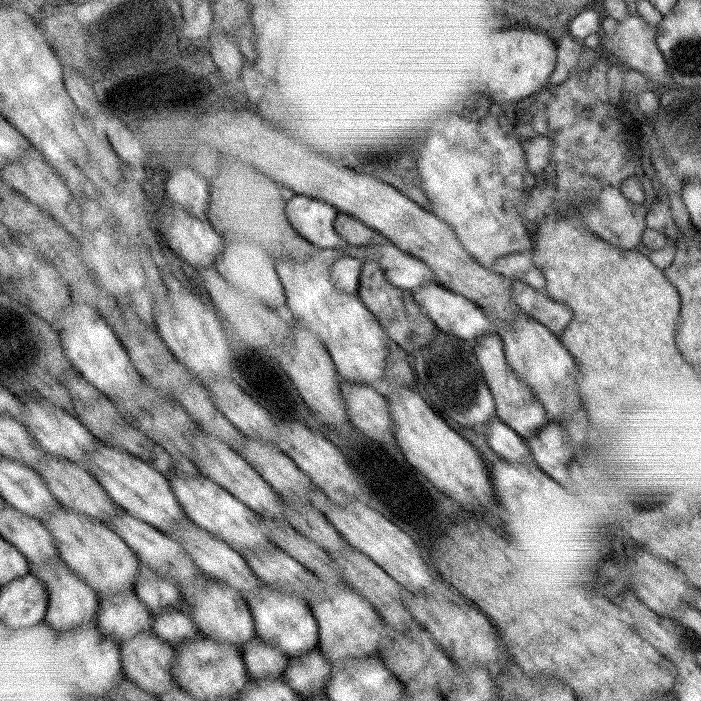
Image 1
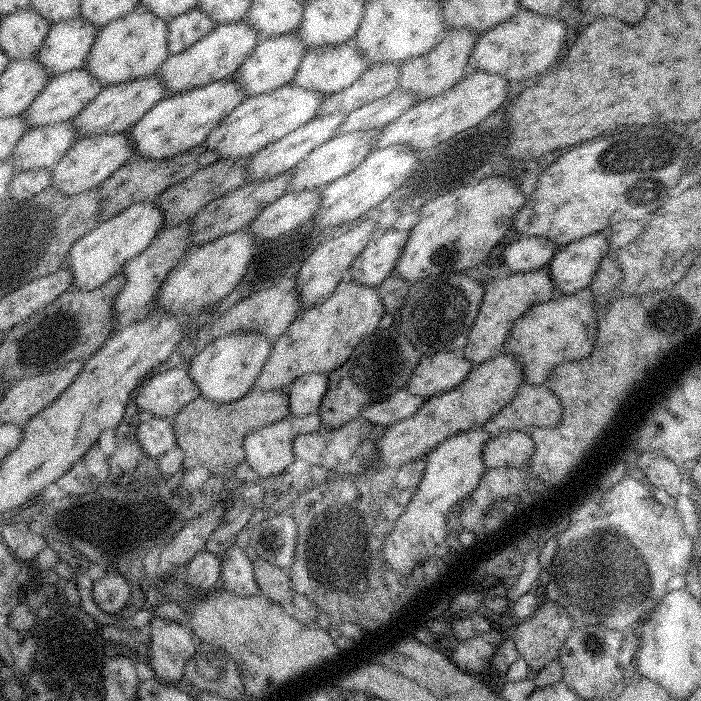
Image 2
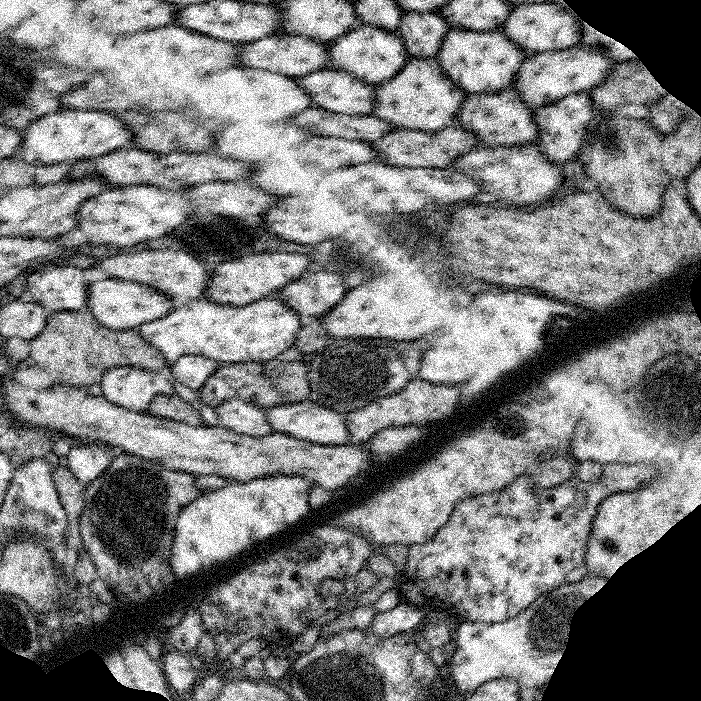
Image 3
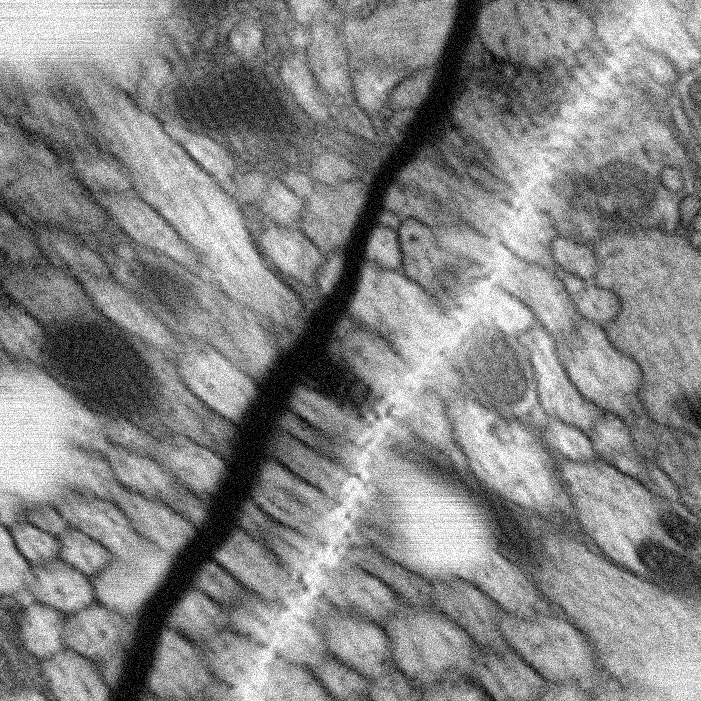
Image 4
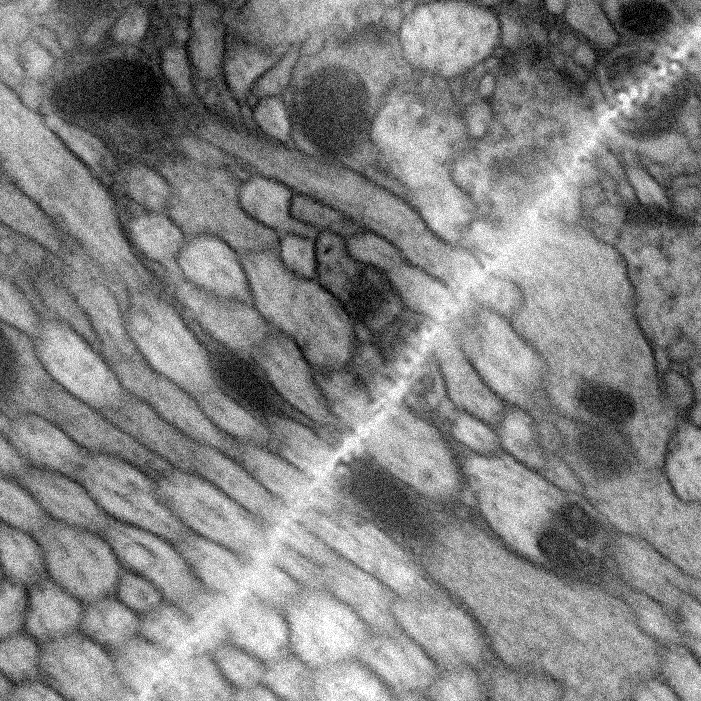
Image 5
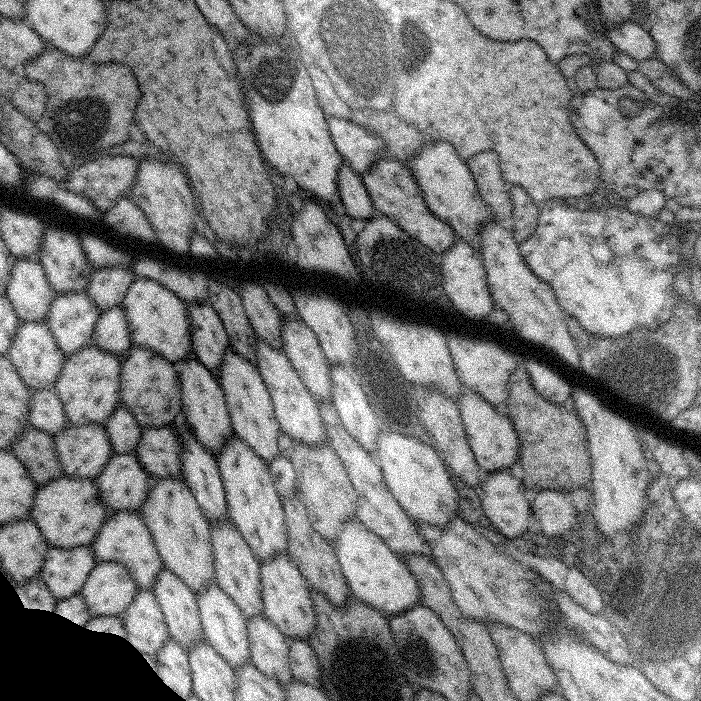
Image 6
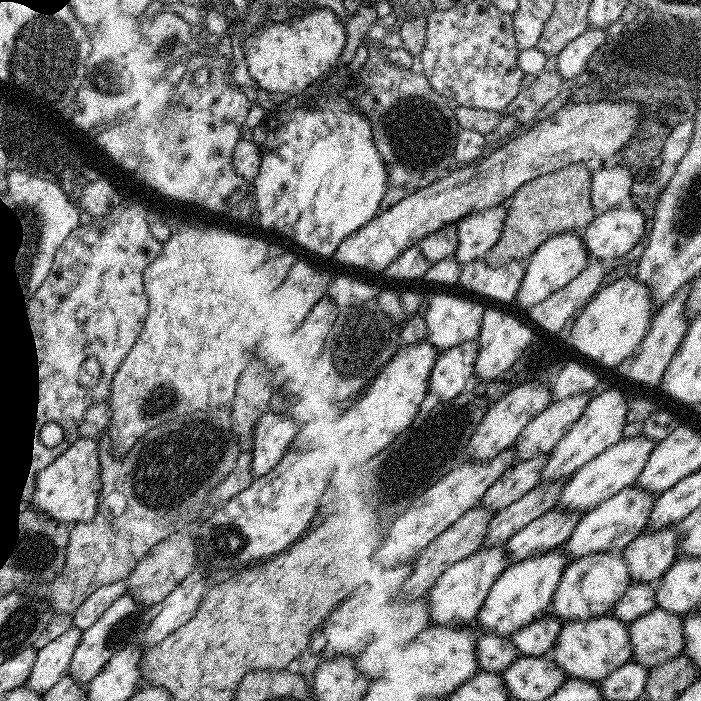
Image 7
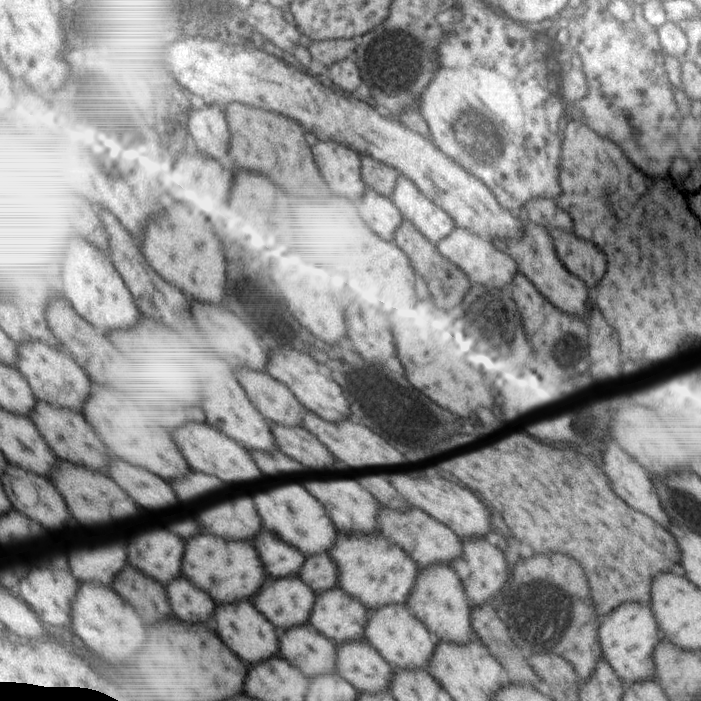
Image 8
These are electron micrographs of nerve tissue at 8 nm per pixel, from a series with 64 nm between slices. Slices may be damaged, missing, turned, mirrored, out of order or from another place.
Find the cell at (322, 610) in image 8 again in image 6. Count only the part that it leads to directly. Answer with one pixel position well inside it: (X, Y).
(66, 267)

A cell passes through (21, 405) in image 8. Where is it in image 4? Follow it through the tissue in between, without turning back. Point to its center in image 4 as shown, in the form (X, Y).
(139, 474)

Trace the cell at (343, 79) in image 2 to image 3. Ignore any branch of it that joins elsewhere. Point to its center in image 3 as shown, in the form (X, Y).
(340, 91)

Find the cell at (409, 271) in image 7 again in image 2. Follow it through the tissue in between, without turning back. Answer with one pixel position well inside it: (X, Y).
(401, 404)

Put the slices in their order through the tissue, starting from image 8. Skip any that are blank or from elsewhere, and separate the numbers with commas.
8, 7, 6, 1, 3, 5, 4, 2

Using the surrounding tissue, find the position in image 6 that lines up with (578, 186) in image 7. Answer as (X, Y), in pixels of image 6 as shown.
(568, 481)

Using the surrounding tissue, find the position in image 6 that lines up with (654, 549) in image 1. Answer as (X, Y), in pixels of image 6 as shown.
(285, 4)

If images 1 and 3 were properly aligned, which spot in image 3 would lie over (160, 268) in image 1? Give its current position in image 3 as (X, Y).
(48, 243)

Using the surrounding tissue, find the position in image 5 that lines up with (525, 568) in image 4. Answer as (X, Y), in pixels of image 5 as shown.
(427, 561)

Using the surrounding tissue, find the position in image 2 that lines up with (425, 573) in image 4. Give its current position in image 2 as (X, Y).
(380, 105)

